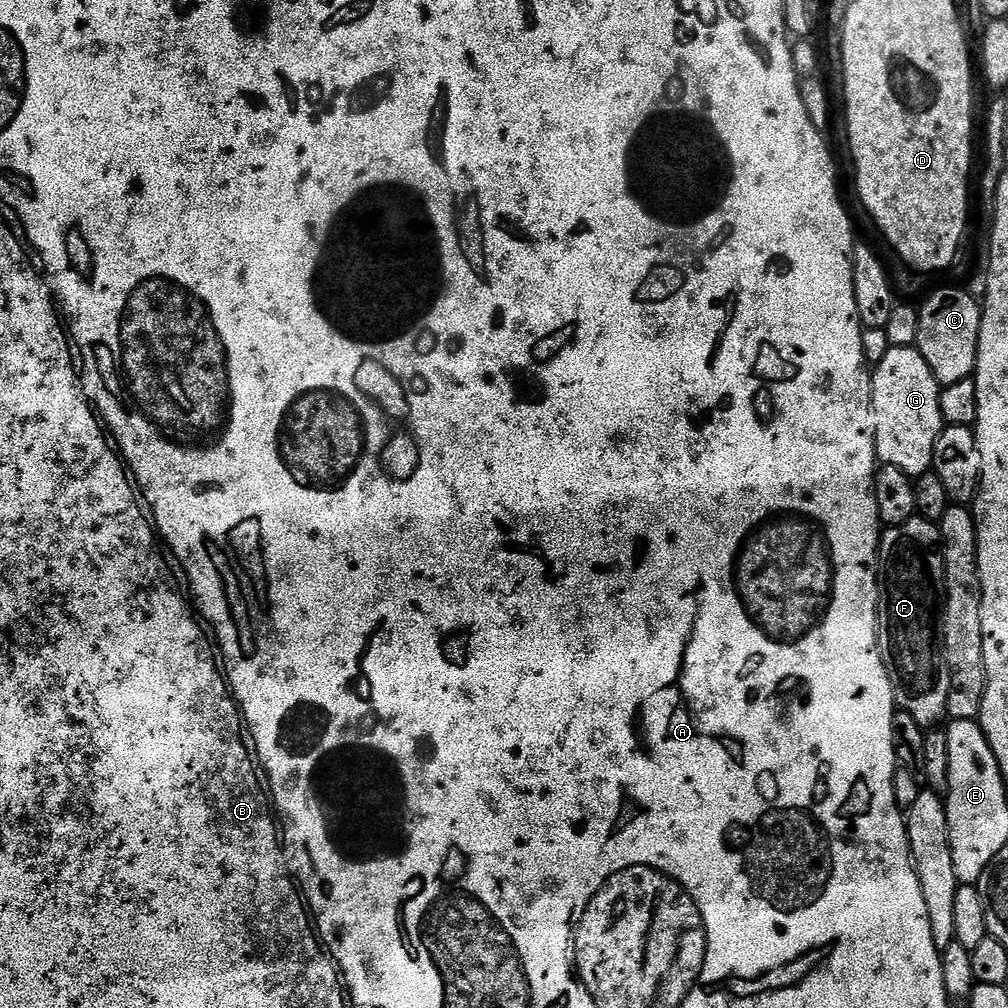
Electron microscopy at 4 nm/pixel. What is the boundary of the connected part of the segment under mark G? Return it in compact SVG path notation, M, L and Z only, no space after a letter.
M893 347L874 366L872 408L876 411L876 458L910 477L923 476L932 467L932 451L942 431L940 383L934 378L926 358L913 347Z

